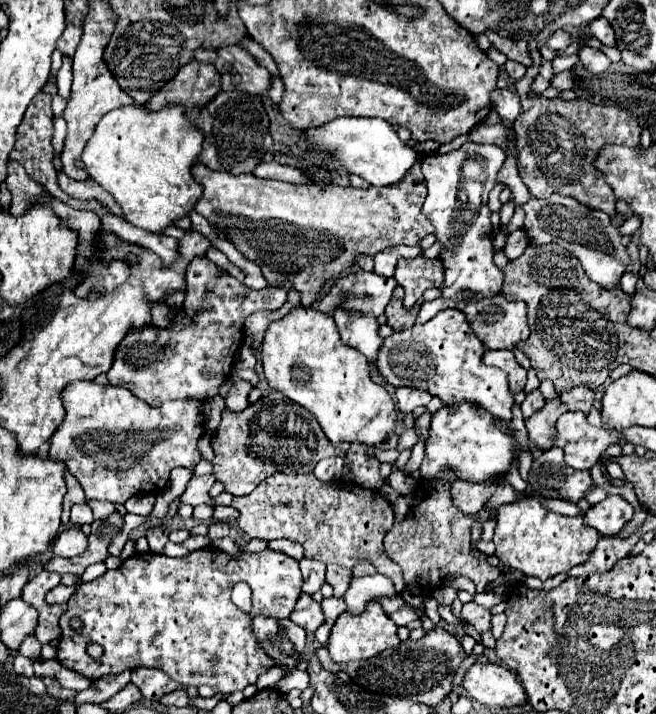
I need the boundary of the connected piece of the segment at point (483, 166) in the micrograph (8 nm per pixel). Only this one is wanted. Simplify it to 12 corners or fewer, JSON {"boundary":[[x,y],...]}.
{"boundary":[[465,143],[423,159],[423,213],[445,299],[495,297],[487,193],[505,153]]}

